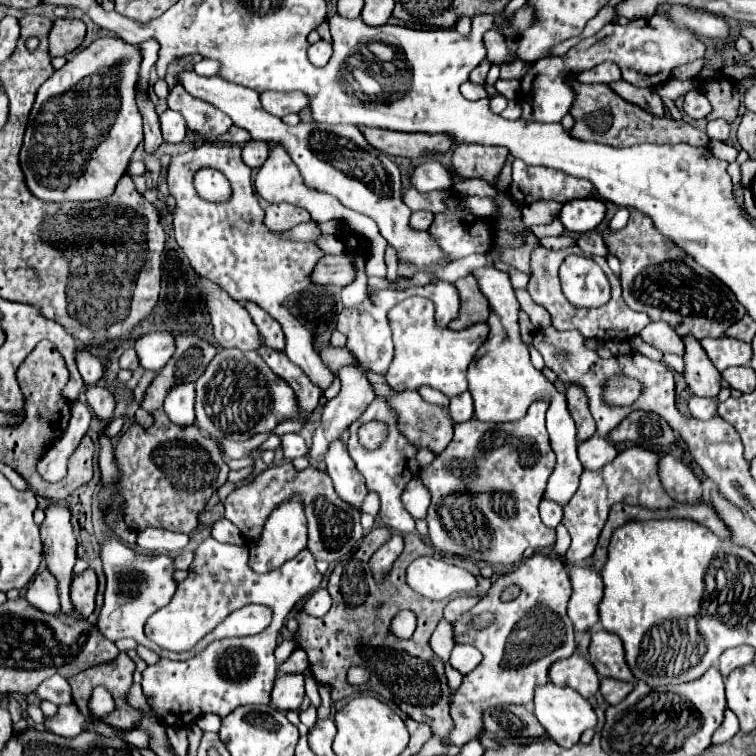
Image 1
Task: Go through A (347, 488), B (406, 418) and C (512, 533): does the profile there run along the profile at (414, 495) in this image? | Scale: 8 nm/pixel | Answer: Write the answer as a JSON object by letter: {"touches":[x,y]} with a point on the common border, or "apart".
{"A":"apart","B":"apart","C":{"touches":[428,494]}}

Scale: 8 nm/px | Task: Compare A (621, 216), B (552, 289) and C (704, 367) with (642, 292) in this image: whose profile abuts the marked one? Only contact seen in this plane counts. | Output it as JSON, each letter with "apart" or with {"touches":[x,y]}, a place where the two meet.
{"A":{"touches":[623,226]},"B":{"touches":[628,305]},"C":{"touches":[691,335]}}

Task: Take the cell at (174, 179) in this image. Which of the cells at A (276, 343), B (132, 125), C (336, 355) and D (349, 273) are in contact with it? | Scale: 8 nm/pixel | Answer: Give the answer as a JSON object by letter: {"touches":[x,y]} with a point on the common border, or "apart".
{"A":{"touches":[271,317]},"B":"apart","C":{"touches":[325,364]},"D":{"touches":[314,270]}}

